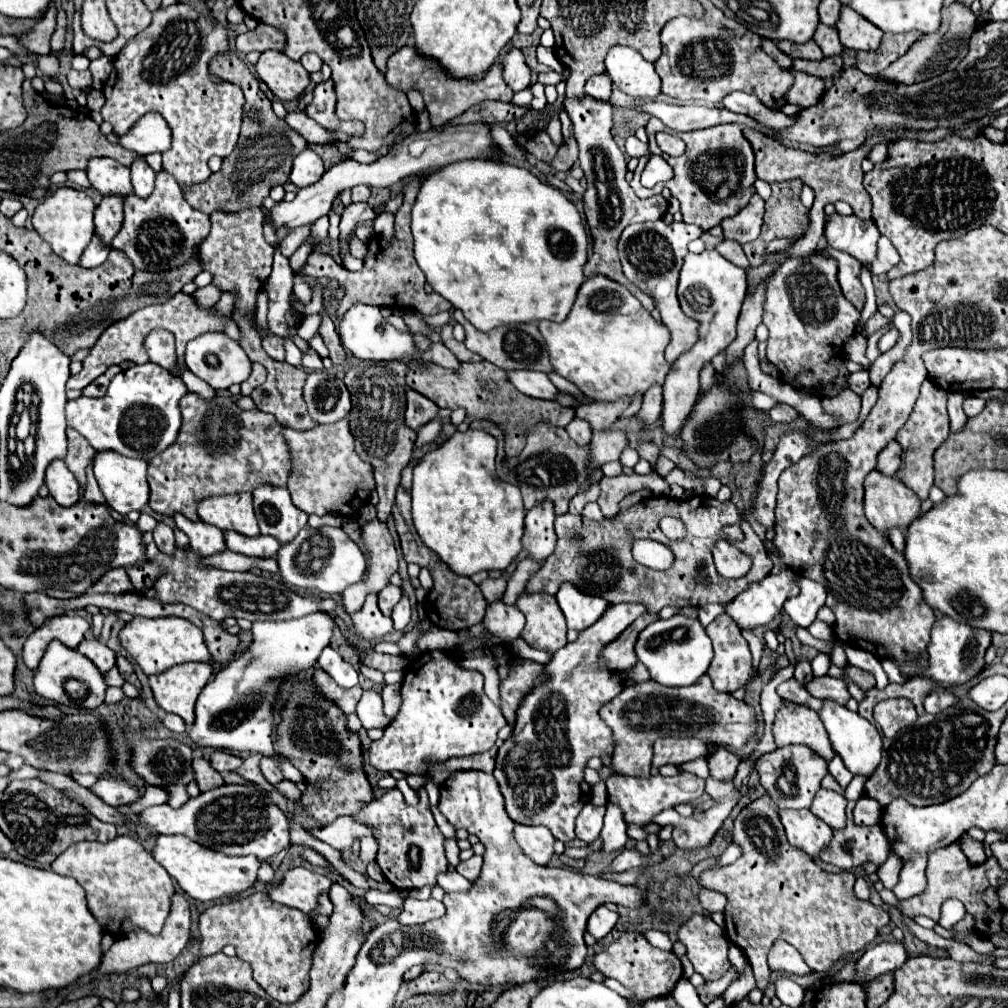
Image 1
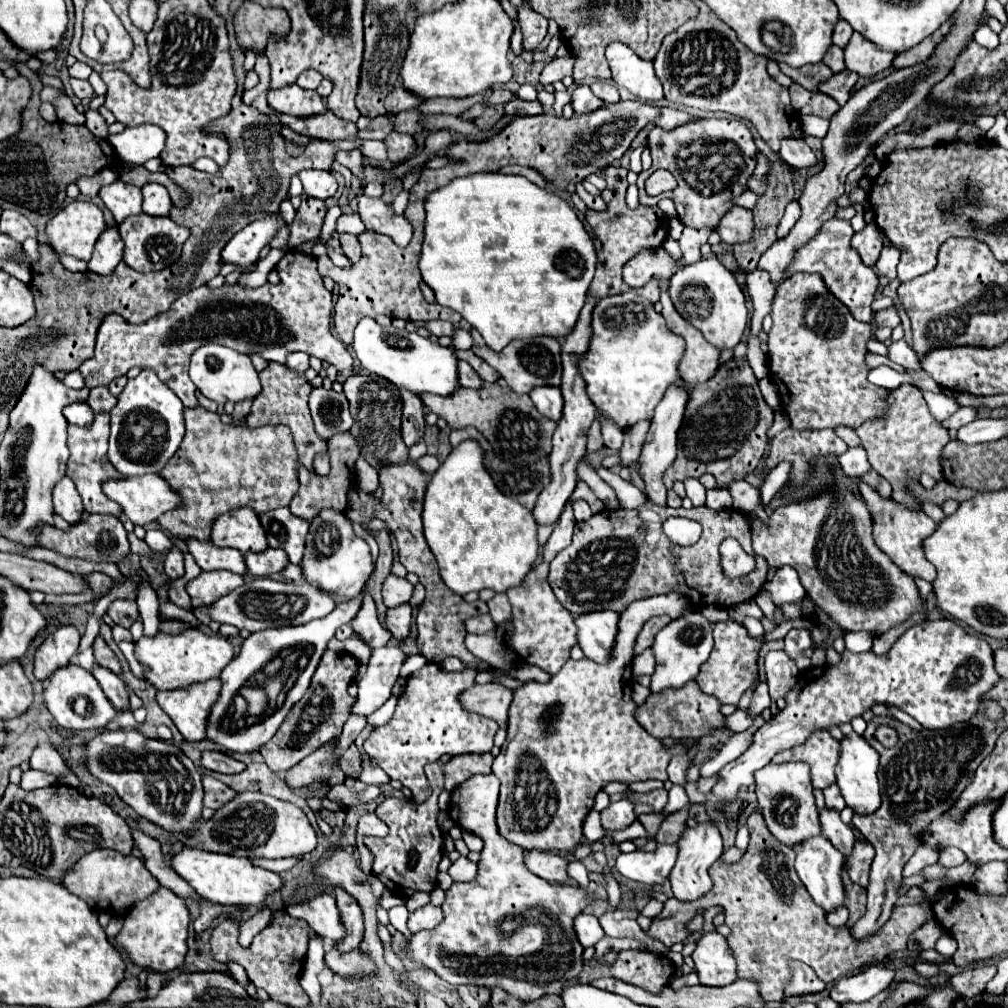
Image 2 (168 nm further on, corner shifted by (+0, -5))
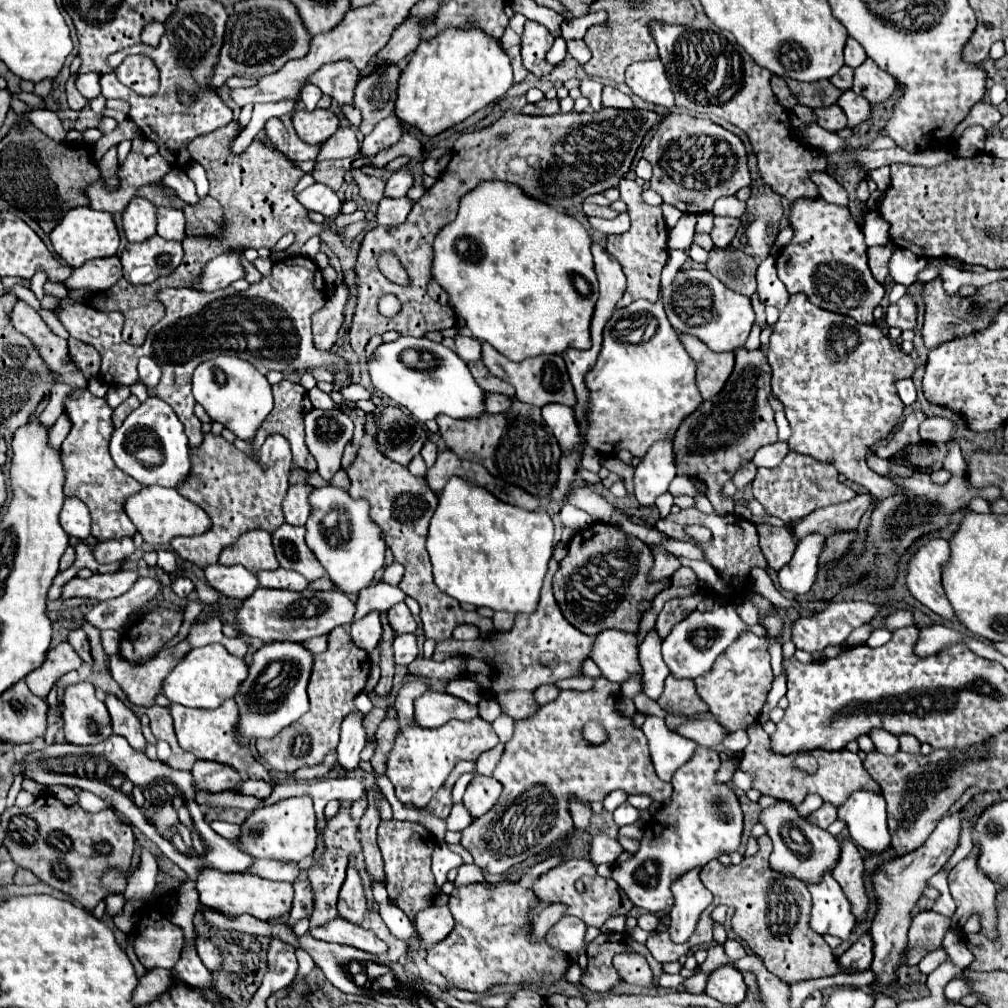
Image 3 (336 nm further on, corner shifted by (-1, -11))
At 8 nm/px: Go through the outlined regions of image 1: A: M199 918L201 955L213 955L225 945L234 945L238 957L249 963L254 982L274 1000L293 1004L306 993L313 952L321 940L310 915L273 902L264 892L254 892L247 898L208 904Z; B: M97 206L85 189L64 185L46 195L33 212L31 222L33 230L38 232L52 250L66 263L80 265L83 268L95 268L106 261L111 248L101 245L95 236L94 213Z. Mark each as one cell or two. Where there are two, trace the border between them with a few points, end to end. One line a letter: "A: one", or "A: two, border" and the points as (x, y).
A: one
B: two, border (94, 235), (83, 249), (77, 262), (78, 264)

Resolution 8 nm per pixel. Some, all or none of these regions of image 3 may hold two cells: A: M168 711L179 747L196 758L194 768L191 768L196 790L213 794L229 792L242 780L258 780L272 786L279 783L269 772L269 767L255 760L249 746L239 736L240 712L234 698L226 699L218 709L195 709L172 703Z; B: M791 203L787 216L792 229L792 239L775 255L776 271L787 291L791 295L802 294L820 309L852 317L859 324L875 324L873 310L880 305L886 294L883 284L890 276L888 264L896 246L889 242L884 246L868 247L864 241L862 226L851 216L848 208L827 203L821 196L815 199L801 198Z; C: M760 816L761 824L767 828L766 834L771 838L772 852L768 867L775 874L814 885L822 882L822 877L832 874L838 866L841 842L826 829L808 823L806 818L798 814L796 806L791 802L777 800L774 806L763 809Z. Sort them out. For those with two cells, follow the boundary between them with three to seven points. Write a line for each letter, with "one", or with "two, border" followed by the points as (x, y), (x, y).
A: two, border (196, 760), (202, 759), (226, 763), (242, 779)
B: two, border (868, 247), (866, 254), (869, 270), (882, 284)
C: one

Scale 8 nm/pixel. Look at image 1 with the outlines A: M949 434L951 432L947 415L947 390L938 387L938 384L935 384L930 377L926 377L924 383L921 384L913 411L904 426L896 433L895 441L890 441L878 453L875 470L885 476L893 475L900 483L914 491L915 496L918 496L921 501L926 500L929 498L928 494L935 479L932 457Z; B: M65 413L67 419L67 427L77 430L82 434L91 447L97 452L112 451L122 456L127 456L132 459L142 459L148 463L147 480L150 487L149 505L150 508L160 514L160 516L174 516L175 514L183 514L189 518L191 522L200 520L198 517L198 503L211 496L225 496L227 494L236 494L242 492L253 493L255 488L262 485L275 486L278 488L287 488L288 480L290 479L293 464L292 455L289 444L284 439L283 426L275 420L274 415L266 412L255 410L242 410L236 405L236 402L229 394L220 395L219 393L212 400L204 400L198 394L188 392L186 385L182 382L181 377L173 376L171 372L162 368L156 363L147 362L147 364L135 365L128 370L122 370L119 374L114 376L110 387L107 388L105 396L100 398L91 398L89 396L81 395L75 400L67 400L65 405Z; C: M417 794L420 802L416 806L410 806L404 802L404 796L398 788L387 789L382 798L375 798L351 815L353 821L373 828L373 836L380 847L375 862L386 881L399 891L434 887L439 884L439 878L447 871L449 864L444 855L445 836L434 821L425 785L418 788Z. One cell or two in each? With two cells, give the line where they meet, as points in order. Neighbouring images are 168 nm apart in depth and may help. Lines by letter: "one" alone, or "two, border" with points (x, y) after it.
A: two, border (894, 441), (899, 444), (901, 453), (897, 470), (892, 474)
B: two, border (188, 392), (178, 402), (182, 422), (177, 437), (148, 463)
C: one

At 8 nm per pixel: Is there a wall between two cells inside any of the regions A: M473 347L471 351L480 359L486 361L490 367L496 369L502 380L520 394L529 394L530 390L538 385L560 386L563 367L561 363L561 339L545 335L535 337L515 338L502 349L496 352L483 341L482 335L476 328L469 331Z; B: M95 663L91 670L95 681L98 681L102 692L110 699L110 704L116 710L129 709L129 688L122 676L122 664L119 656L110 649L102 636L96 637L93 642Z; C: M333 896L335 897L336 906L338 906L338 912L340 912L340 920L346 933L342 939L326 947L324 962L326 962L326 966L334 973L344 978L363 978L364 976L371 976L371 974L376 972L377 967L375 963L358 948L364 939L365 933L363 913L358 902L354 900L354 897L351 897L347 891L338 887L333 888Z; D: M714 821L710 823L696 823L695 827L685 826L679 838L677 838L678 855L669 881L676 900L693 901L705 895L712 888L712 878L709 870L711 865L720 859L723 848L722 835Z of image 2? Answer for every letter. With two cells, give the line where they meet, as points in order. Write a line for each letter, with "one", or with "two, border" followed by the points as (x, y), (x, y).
A: one
B: two, border (96, 663), (108, 667), (120, 676)
C: two, border (331, 945), (341, 953), (358, 948)
D: one

